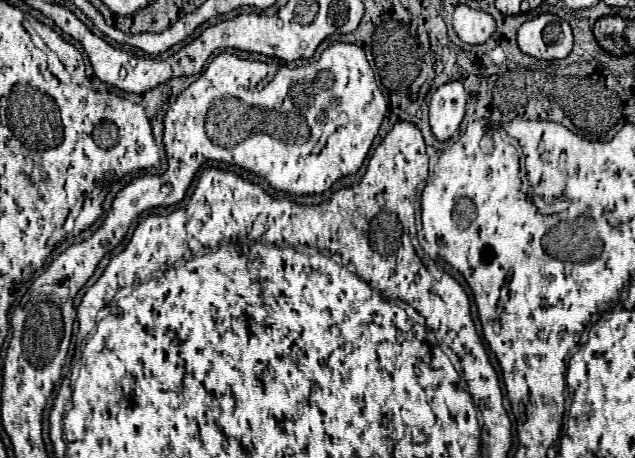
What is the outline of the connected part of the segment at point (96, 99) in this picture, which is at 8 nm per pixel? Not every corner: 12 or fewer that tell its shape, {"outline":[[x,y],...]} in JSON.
{"outline":[[49,33],[73,77],[55,85],[63,143],[75,173],[159,167],[145,109],[95,91],[81,53]]}

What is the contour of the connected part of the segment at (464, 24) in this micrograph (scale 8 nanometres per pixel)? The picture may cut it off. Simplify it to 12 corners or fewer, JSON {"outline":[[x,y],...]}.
{"outline":[[457,5],[453,29],[477,45],[493,35],[495,19],[485,11]]}

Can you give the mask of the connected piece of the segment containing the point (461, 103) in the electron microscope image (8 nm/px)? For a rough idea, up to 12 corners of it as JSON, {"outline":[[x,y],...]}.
{"outline":[[459,81],[441,85],[429,103],[439,141],[459,129],[467,91]]}

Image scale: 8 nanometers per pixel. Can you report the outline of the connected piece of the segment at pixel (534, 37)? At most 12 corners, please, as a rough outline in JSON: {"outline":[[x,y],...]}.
{"outline":[[553,13],[519,27],[519,49],[537,59],[563,59],[571,27]]}

